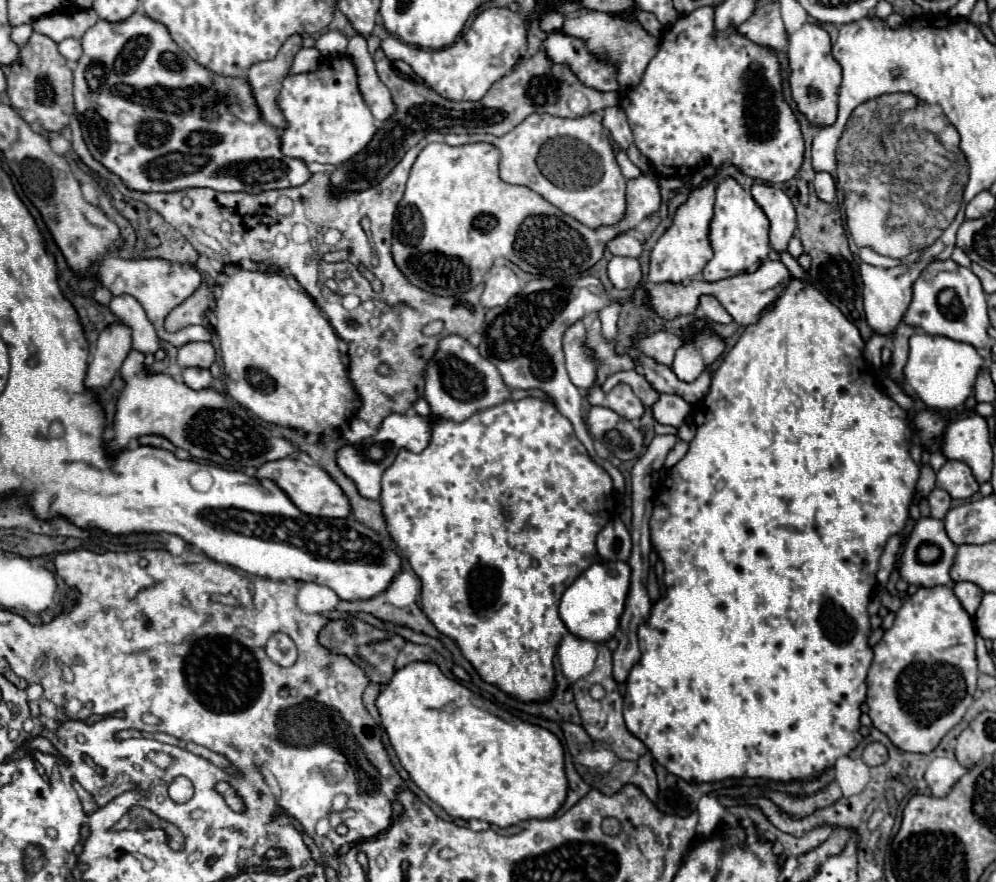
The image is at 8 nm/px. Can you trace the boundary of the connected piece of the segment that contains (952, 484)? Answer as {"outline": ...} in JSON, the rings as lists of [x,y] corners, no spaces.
{"outline":[[[948,460],[940,468],[940,474],[936,474],[936,488],[948,490],[952,498],[960,500],[968,500],[980,492],[980,484],[972,476],[970,468],[958,460]]]}

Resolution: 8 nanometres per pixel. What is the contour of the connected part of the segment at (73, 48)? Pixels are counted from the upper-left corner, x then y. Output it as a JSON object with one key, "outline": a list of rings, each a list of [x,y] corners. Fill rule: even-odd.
{"outline":[[[66,38],[58,44],[58,50],[60,54],[70,60],[70,62],[76,62],[80,56],[82,56],[82,46],[80,46],[80,40],[74,40],[74,38]]]}

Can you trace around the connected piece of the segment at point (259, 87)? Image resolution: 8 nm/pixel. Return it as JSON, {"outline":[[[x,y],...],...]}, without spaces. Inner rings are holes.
{"outline":[[[290,36],[274,60],[258,62],[246,74],[246,80],[252,88],[252,96],[262,112],[262,120],[268,122],[270,126],[276,126],[276,128],[286,126],[274,100],[276,100],[280,84],[300,48],[302,48],[302,36]]]}

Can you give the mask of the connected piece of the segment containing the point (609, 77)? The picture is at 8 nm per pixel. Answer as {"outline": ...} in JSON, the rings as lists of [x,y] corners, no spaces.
{"outline":[[[552,32],[544,40],[544,48],[548,52],[548,58],[554,62],[564,62],[574,68],[574,74],[590,88],[608,92],[618,90],[616,82],[616,68],[608,62],[598,62],[588,54],[584,48],[584,42],[566,36],[562,32]]]}

